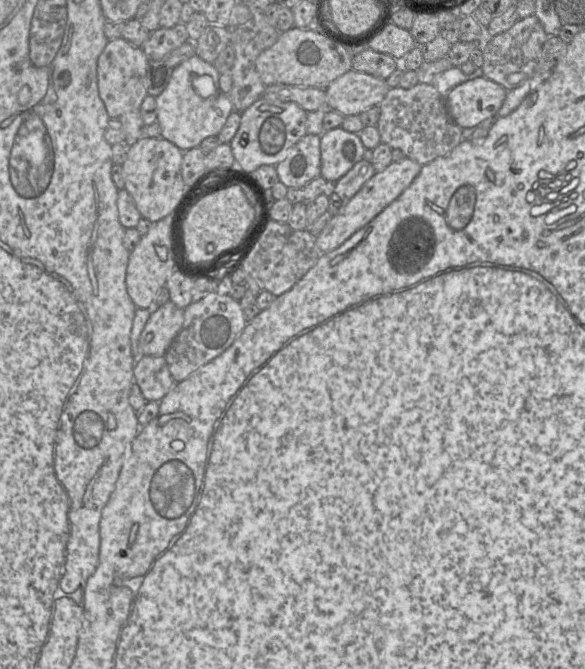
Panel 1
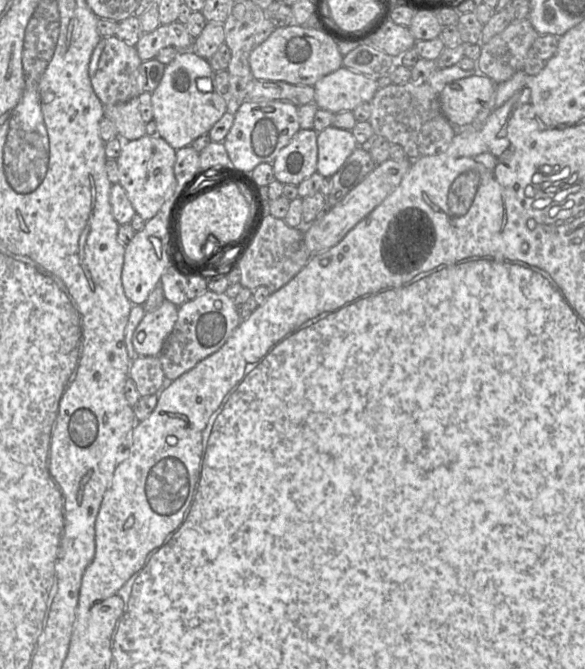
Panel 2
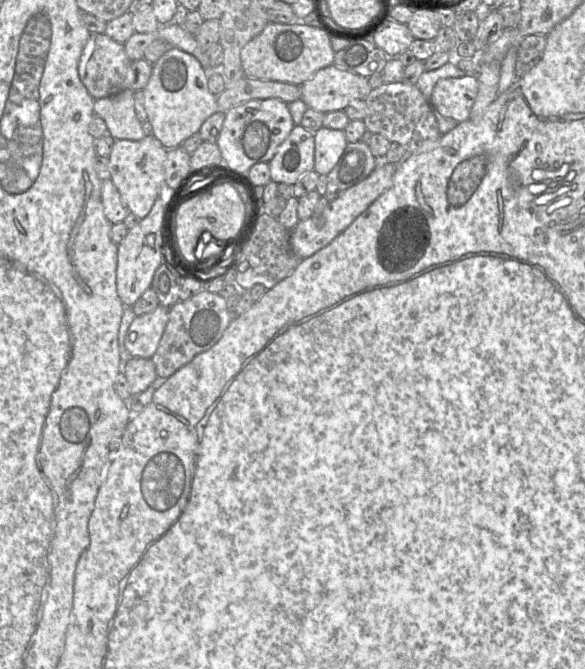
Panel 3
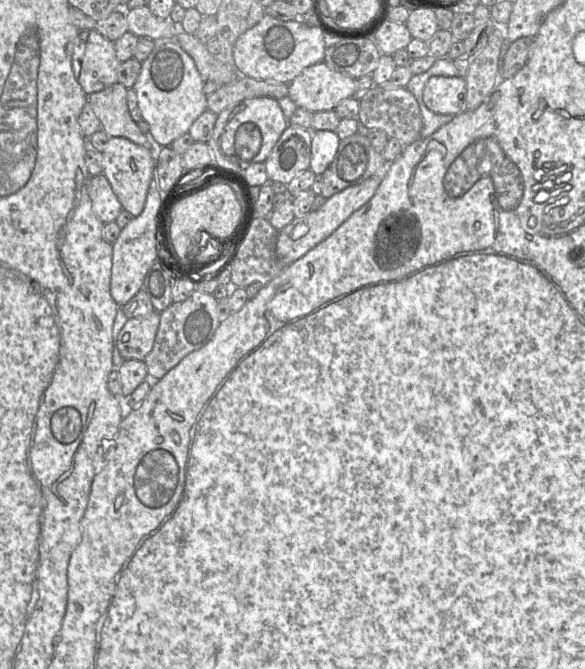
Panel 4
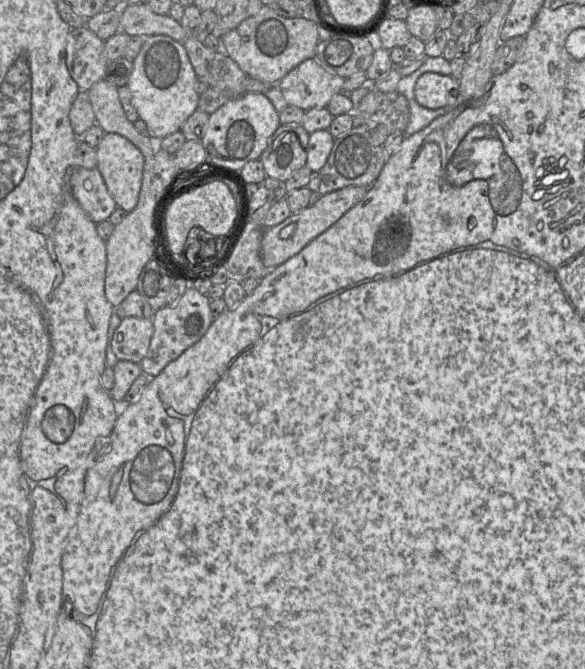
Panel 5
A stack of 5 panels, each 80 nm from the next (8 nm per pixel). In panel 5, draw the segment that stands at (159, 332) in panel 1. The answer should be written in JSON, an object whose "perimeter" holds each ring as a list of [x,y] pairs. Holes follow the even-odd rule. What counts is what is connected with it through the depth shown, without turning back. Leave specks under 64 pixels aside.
{"perimeter":[[[125,317],[110,338],[110,348],[118,361],[140,363],[153,335],[153,320]]]}

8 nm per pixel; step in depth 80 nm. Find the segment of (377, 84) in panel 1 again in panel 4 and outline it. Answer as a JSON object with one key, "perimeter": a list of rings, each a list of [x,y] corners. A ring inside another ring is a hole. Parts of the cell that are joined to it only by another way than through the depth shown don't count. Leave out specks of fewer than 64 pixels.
{"perimeter":[[[324,62],[305,68],[288,86],[288,97],[297,108],[304,108],[312,113],[334,110],[342,100],[357,96],[356,80],[331,69]]]}

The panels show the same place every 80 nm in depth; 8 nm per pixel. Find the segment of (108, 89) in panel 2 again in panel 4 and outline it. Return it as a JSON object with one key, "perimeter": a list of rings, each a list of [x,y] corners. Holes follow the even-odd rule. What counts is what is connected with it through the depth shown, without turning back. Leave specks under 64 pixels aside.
{"perimeter":[[[95,29],[79,31],[72,67],[75,78],[87,95],[117,83],[120,63],[113,41]]]}

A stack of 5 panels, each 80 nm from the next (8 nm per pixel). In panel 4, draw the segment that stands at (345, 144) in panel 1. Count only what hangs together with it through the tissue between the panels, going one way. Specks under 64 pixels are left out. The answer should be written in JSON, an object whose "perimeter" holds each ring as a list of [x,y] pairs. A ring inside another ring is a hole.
{"perimeter":[[[335,131],[312,132],[310,170],[321,175],[333,161],[340,139]]]}

